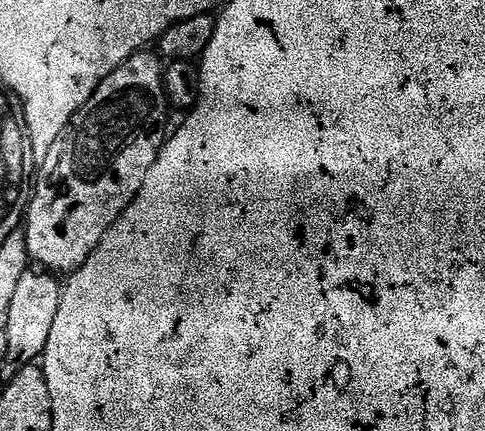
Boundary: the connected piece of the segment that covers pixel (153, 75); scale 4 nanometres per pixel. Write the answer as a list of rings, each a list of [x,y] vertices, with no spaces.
[[[142,50],[136,52],[134,56],[127,58],[127,62],[123,62],[118,66],[114,72],[107,74],[107,78],[103,78],[103,82],[95,90],[95,94],[91,94],[89,101],[73,115],[71,122],[65,127],[65,132],[62,134],[61,139],[49,151],[47,158],[36,173],[35,187],[30,195],[27,215],[23,221],[23,231],[30,261],[34,265],[42,264],[40,267],[48,270],[50,273],[60,274],[59,272],[65,272],[64,274],[72,274],[85,265],[89,255],[101,245],[101,239],[107,235],[111,225],[125,213],[125,207],[131,203],[135,198],[135,194],[143,186],[151,166],[155,166],[155,158],[161,153],[161,147],[165,145],[167,139],[165,123],[169,120],[169,112],[171,113],[169,99],[165,97],[165,68],[163,67],[162,57],[156,51],[153,51],[154,53],[149,51]]]

